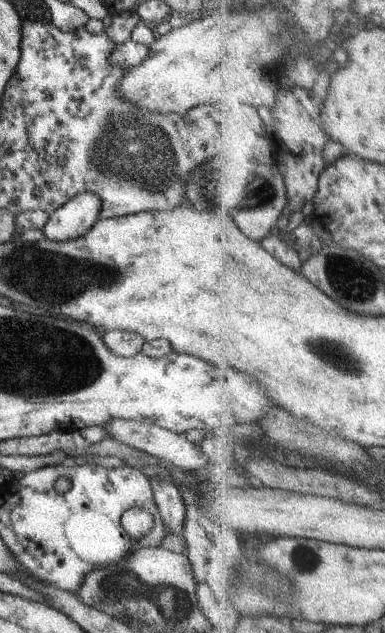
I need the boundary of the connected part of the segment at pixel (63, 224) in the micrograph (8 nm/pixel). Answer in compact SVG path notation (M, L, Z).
M78 193L49 214L41 231L48 240L75 239L82 236L99 218L100 209L101 200L97 194Z

